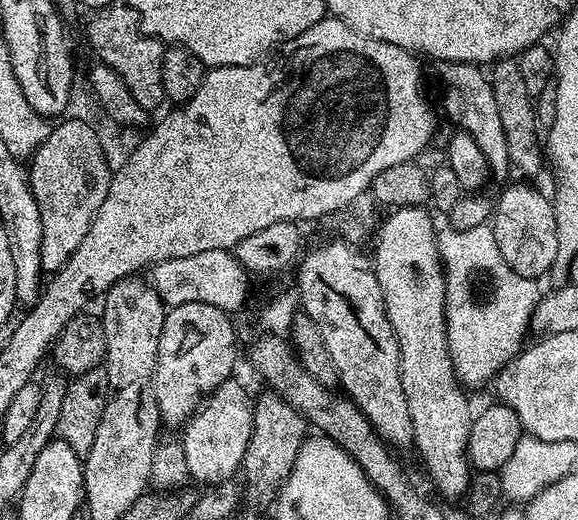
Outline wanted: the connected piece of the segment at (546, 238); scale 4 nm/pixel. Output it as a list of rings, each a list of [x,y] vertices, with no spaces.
[[[511,186],[499,202],[493,206],[493,221],[490,223],[497,246],[505,256],[505,264],[518,276],[539,280],[550,271],[553,260],[557,260],[557,220],[550,197],[531,186]]]

